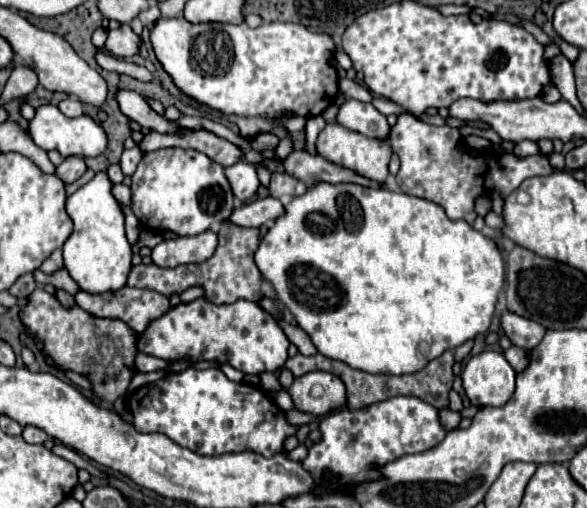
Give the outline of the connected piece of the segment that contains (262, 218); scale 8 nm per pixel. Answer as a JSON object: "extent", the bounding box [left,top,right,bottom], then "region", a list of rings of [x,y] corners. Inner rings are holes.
{"extent":[228,196,284,228],"region":[[[266,196],[260,200],[254,200],[250,204],[244,204],[232,212],[228,218],[232,224],[244,226],[244,228],[260,228],[266,222],[276,220],[280,214],[284,214],[284,206],[278,198]]]}

